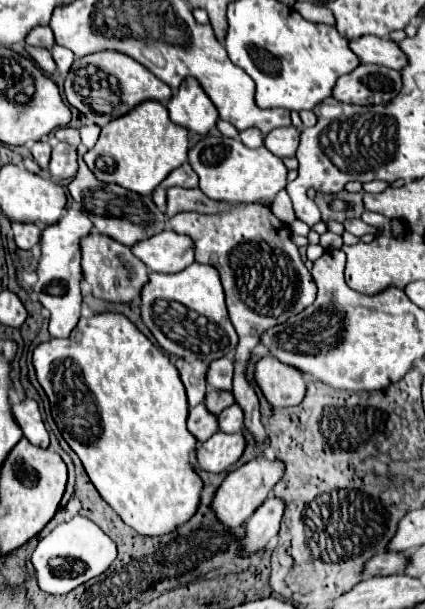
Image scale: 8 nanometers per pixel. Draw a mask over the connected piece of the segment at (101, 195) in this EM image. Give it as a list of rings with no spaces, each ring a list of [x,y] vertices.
[[[79,154],[79,172],[69,184],[69,192],[75,202],[81,202],[85,214],[89,216],[97,232],[107,234],[125,246],[133,246],[133,242],[149,238],[165,228],[165,214],[155,206],[151,196],[133,194],[131,190],[125,190],[123,186],[97,180],[95,174],[89,170],[89,166],[83,162],[81,154]]]

